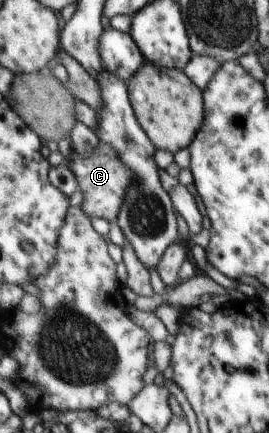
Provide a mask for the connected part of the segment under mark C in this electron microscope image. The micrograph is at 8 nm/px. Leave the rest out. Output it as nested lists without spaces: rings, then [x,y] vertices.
[[[101,143],[92,156],[73,152],[67,166],[75,173],[78,188],[83,192],[81,208],[89,218],[105,218],[117,222],[117,217],[127,189],[134,180],[134,172],[120,159],[118,152],[109,144]]]

